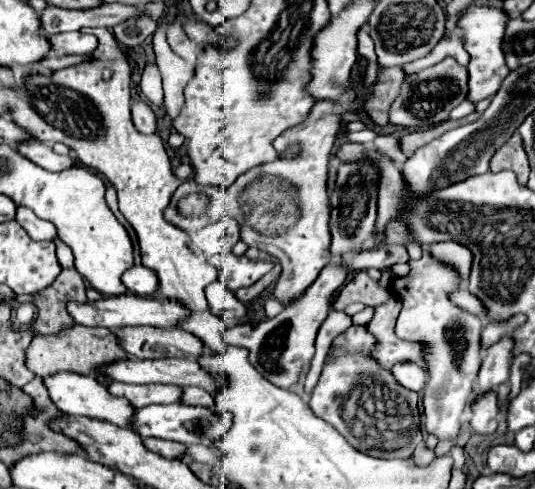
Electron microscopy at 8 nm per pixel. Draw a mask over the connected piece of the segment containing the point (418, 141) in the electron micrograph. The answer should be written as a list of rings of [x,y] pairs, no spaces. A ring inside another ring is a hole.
[[[474,112],[474,114],[470,114],[470,116],[462,118],[462,120],[448,120],[448,122],[442,122],[440,126],[432,126],[432,128],[428,128],[428,130],[410,130],[410,132],[406,132],[406,134],[400,138],[402,152],[404,152],[406,156],[412,156],[418,148],[426,146],[428,142],[432,142],[434,138],[438,138],[438,136],[444,134],[446,130],[458,128],[458,126],[464,126],[464,124],[470,124],[470,122],[478,120],[478,118],[480,118],[480,114]]]

